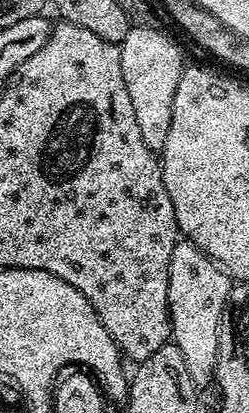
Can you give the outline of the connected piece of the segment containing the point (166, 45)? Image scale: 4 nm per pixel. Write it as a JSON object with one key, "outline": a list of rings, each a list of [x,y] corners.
{"outline":[[[130,27],[120,45],[120,68],[127,94],[135,111],[139,132],[149,150],[159,152],[166,143],[171,116],[174,114],[175,89],[185,67],[174,42],[159,28]]]}

